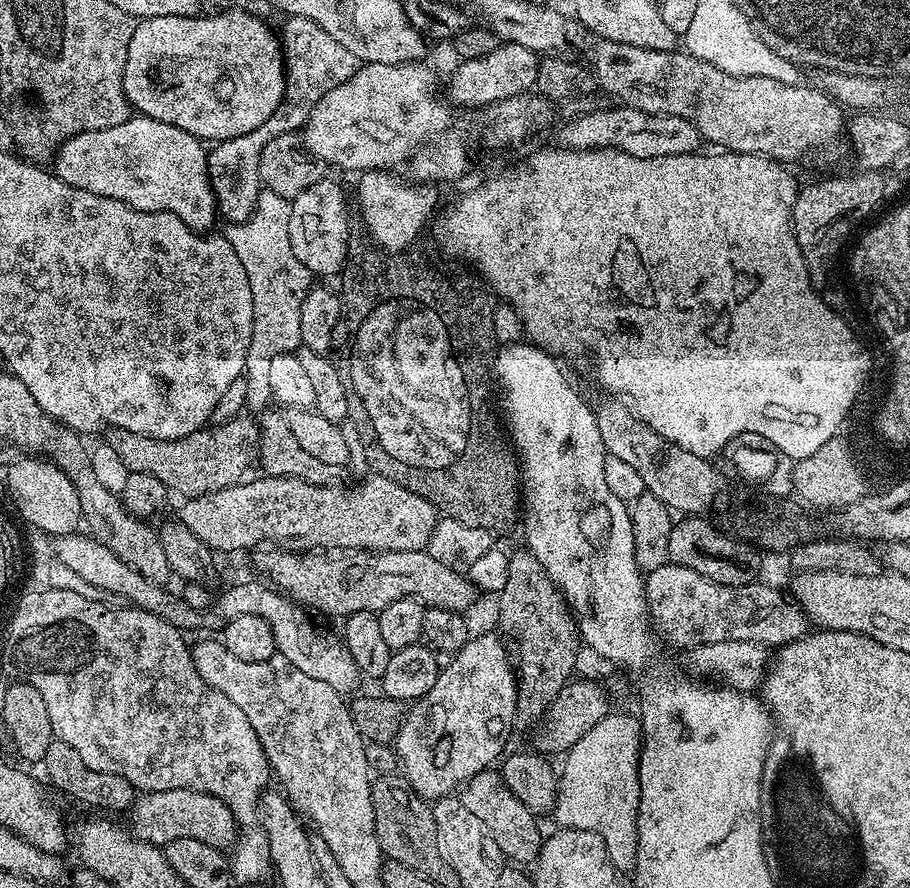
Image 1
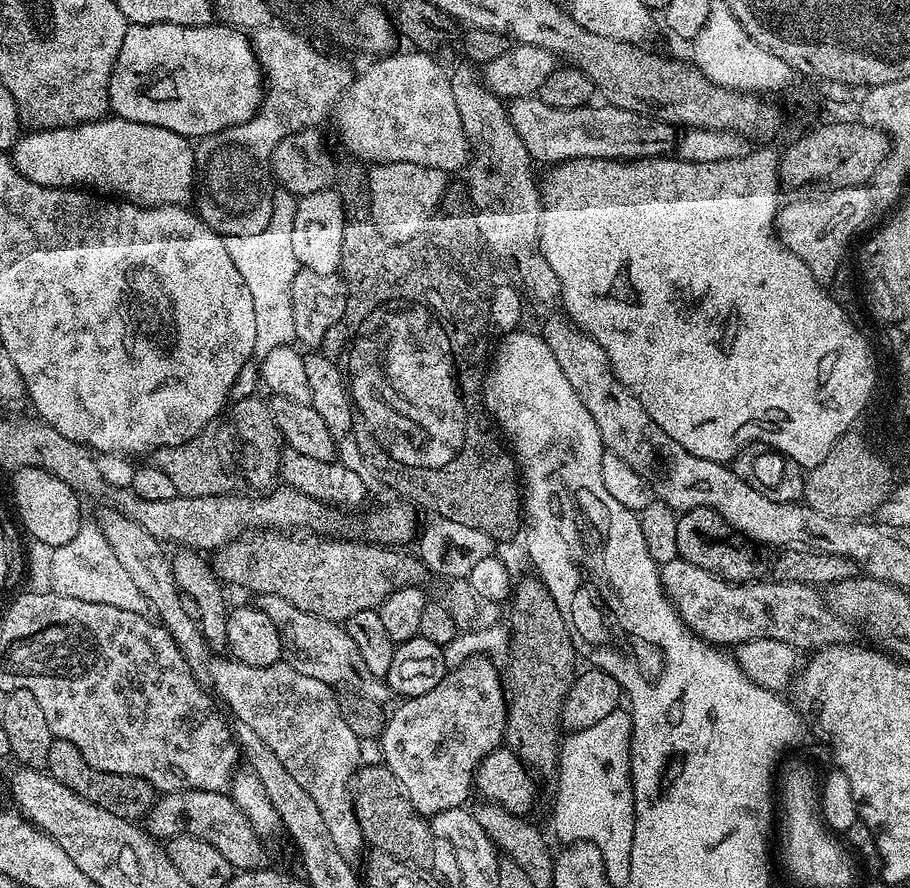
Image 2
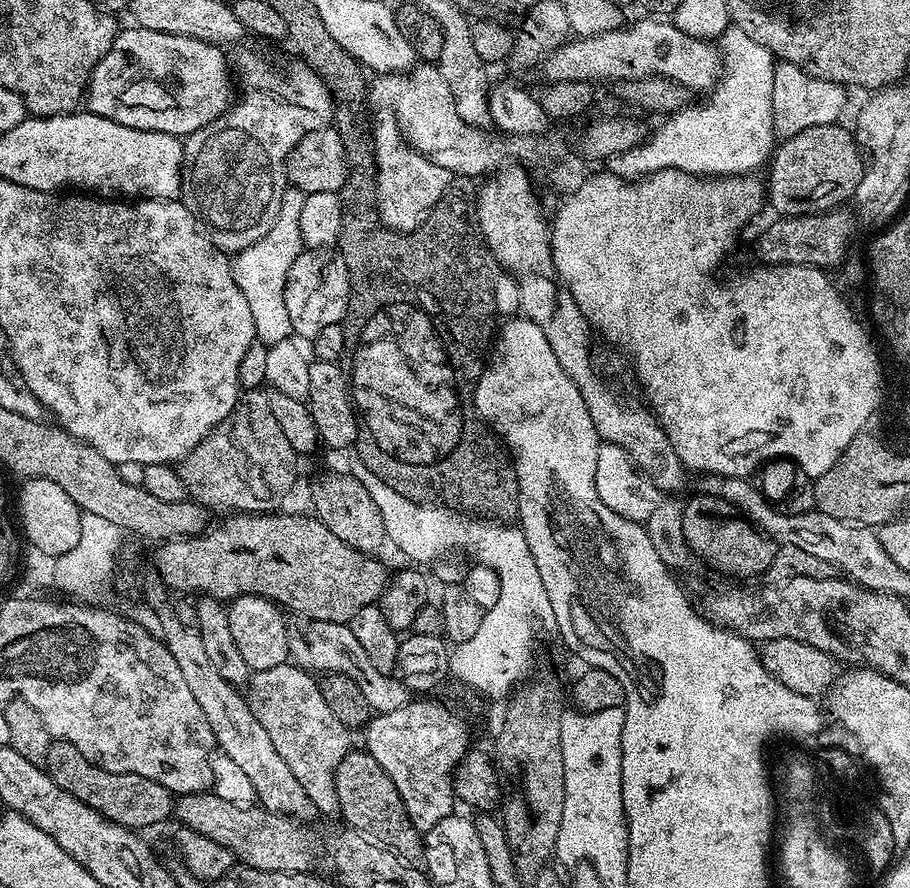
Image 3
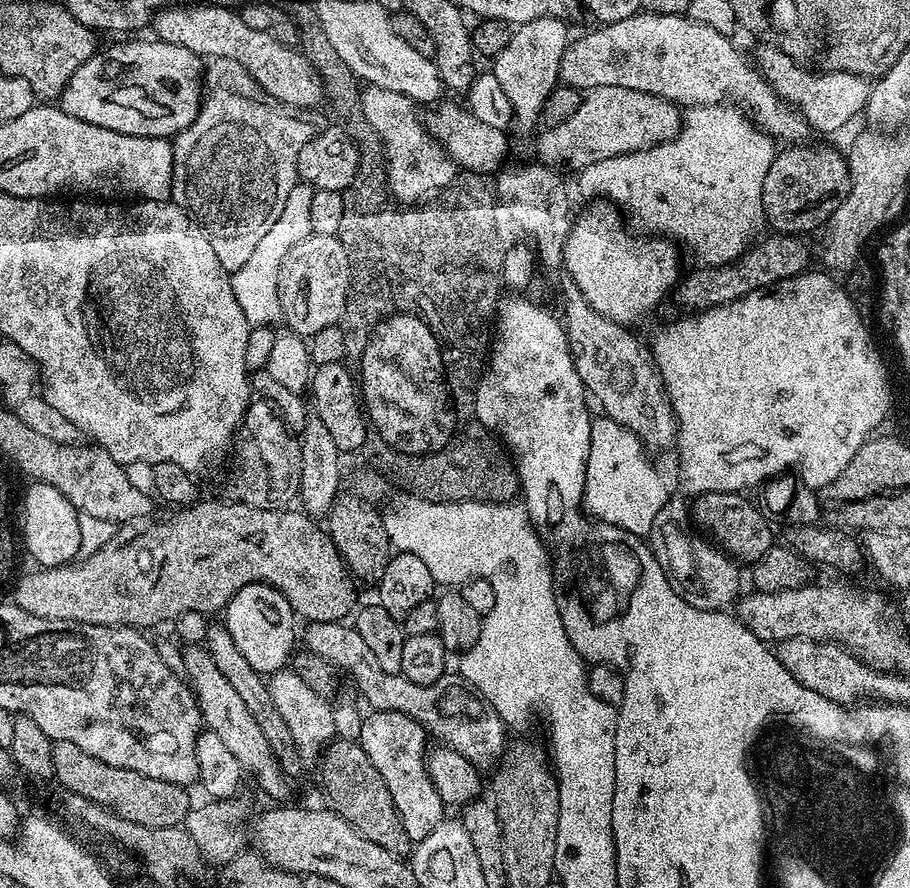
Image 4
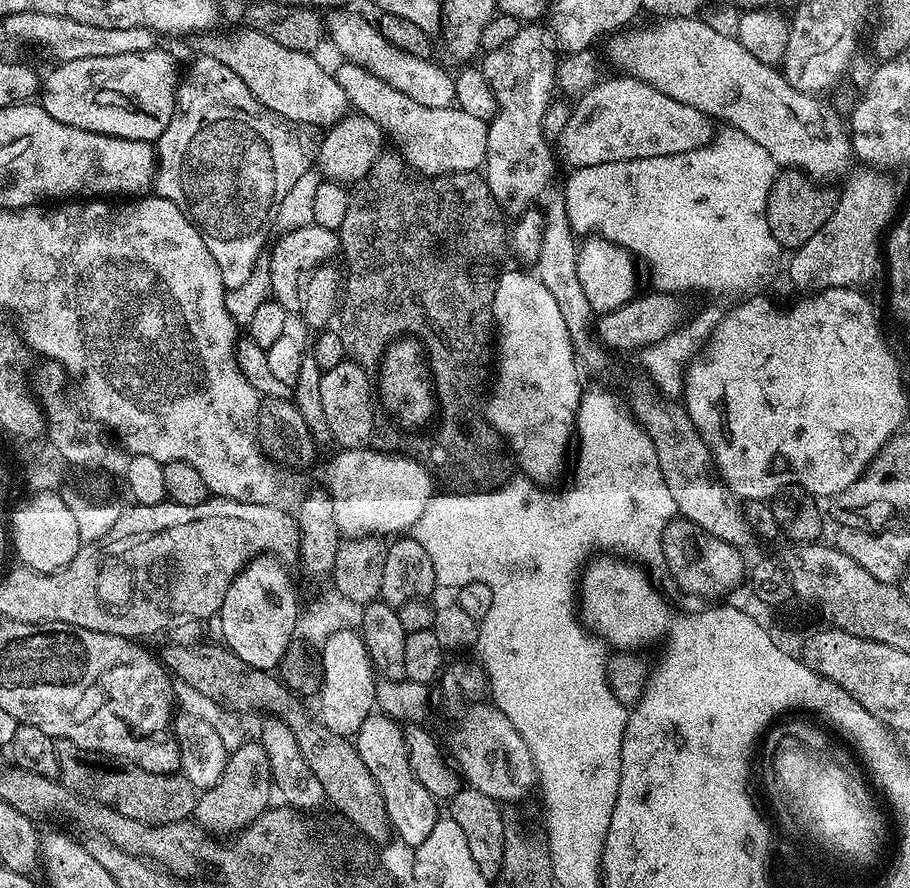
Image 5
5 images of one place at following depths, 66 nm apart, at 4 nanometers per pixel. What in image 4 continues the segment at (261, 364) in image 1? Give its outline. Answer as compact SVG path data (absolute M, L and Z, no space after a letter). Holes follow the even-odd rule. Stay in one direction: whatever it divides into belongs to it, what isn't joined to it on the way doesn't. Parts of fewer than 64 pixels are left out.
M296 183L294 190L290 190L290 195L286 198L286 206L282 206L282 214L278 214L278 222L274 222L274 226L270 226L270 230L260 239L258 246L254 246L254 254L250 254L247 262L238 271L231 273L232 293L238 300L238 306L242 306L242 314L246 314L246 322L252 328L266 328L275 325L275 320L281 319L280 303L278 302L278 270L282 270L282 262L286 258L286 254L290 250L294 250L294 246L298 246L298 242L313 235L310 226L310 205L314 202L315 193L316 189L311 184Z

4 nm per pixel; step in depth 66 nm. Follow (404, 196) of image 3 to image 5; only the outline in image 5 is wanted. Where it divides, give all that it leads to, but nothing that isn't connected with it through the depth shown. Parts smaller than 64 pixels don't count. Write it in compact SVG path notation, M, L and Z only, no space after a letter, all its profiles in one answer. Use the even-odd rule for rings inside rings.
M341 63L334 75L338 86L348 96L349 105L359 115L370 118L389 141L397 144L398 155L409 169L424 178L448 176L451 172L474 172L485 167L489 122L466 114L462 108L431 108L406 98L382 78L357 64Z

